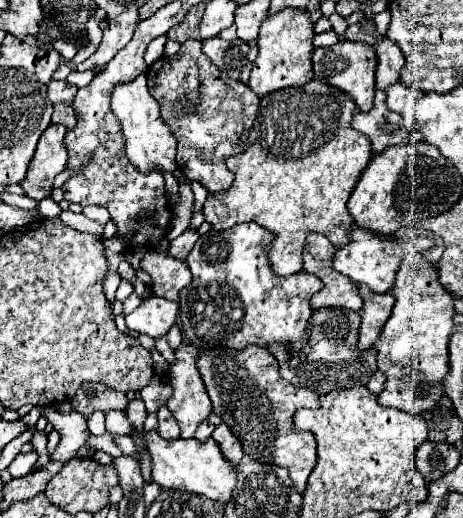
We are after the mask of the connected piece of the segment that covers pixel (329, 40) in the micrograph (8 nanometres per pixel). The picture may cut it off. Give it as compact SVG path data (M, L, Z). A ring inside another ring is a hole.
M330 29L330 31L320 33L320 35L314 37L314 47L316 47L316 49L318 49L318 47L328 47L328 45L334 45L334 43L338 43L338 41L340 41L338 35Z

